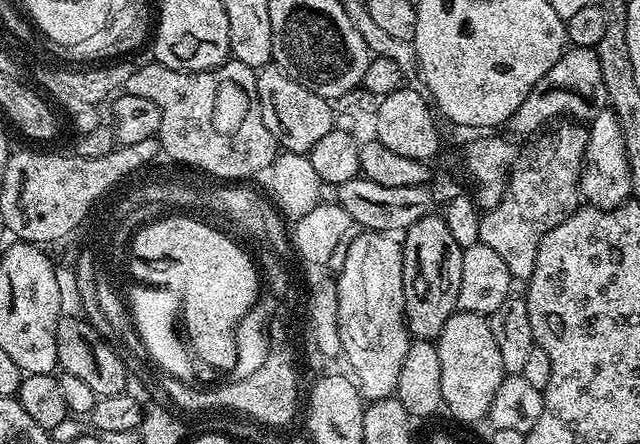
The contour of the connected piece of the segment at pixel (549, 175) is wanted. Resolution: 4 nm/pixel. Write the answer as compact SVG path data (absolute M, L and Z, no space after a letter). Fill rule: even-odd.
M577 122L562 124L565 125L555 129L538 146L533 161L526 168L518 167L512 173L507 198L497 208L486 211L481 221L480 243L491 246L491 250L507 262L507 270L518 281L525 282L532 277L541 243L579 207L577 196L579 200L589 130Z

